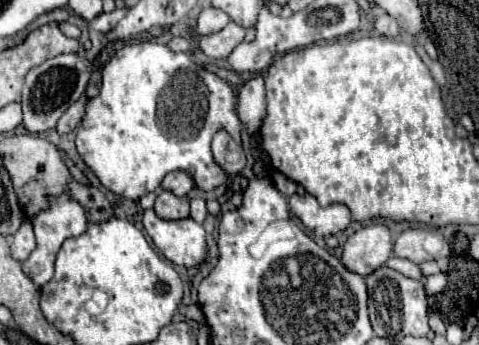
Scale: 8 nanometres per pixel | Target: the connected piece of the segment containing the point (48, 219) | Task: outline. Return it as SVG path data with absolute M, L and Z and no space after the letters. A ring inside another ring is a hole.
M61 195L57 199L51 199L51 207L47 211L41 211L35 217L35 237L37 237L37 247L35 251L27 257L27 261L23 261L23 273L37 285L43 287L49 279L51 279L51 265L55 263L55 255L59 251L59 247L63 245L65 239L69 237L79 237L81 233L85 233L87 229L87 219L85 219L85 209L71 201L67 195Z

